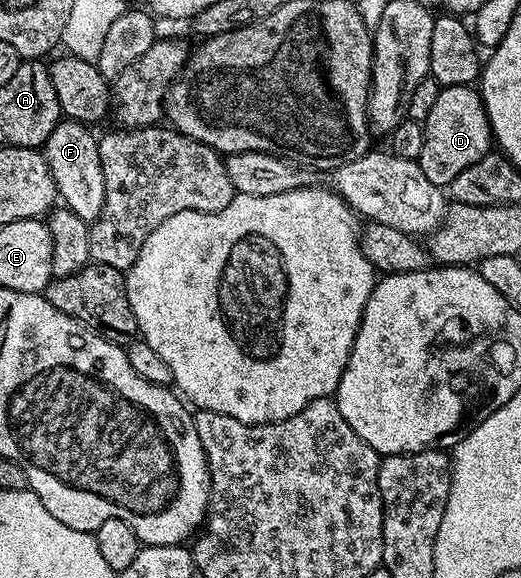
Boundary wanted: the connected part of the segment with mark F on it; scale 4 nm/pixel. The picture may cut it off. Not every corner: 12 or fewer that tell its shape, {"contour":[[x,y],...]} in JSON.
{"contour":[[59,121],[44,153],[65,209],[104,208],[98,138]]}

